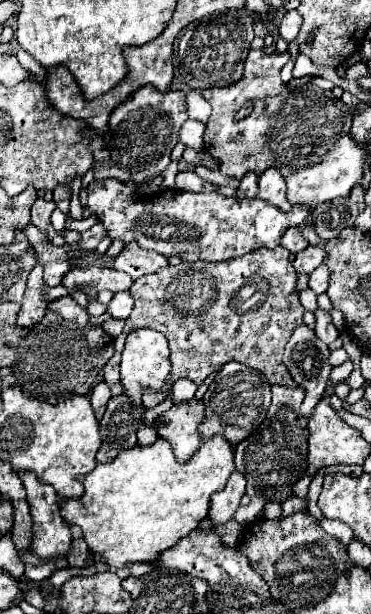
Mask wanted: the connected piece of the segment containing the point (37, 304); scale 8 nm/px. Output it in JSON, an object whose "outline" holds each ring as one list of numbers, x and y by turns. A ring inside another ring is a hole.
{"outline":[[36,264,34,270,30,272,30,278,26,284,28,288,26,288,24,300,22,300,22,310,16,320,18,326,28,328,28,326,38,324,44,318,48,304,58,298,64,298,64,296,71,296,83,309,87,310,87,297,84,293,80,291,69,292,62,284,56,288,48,288,48,286,44,286,42,274,44,274,42,264]]}

